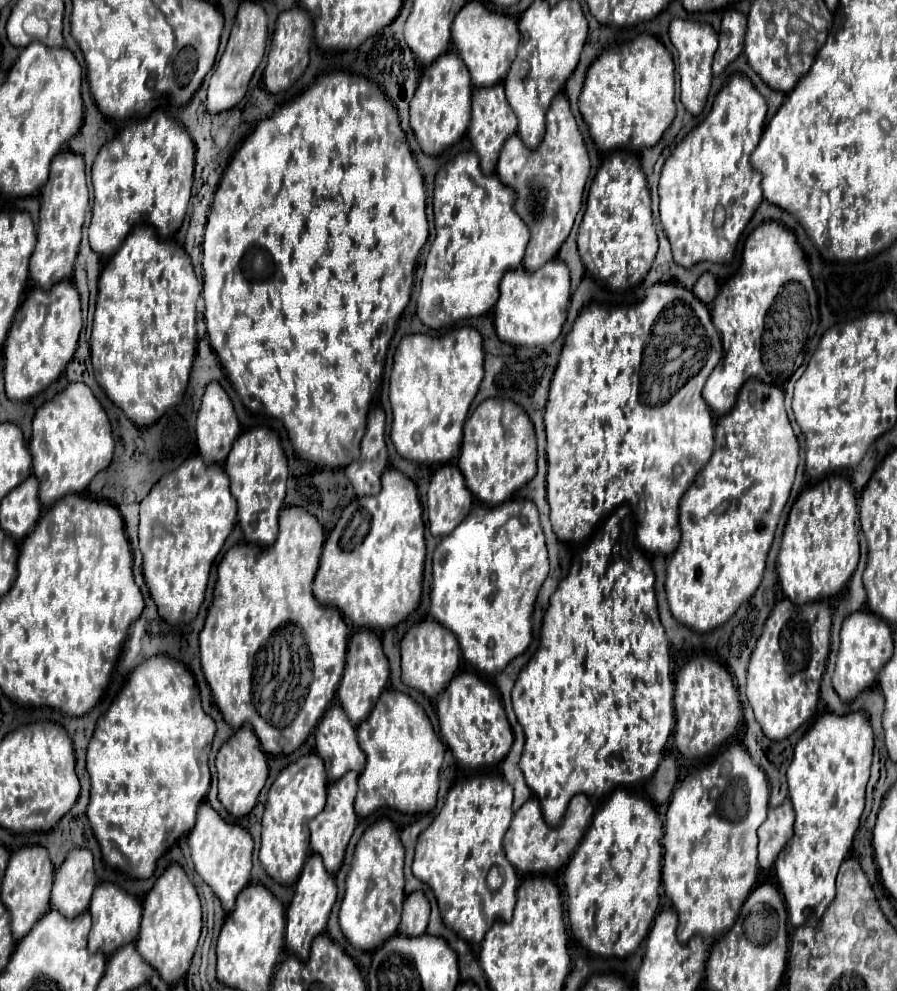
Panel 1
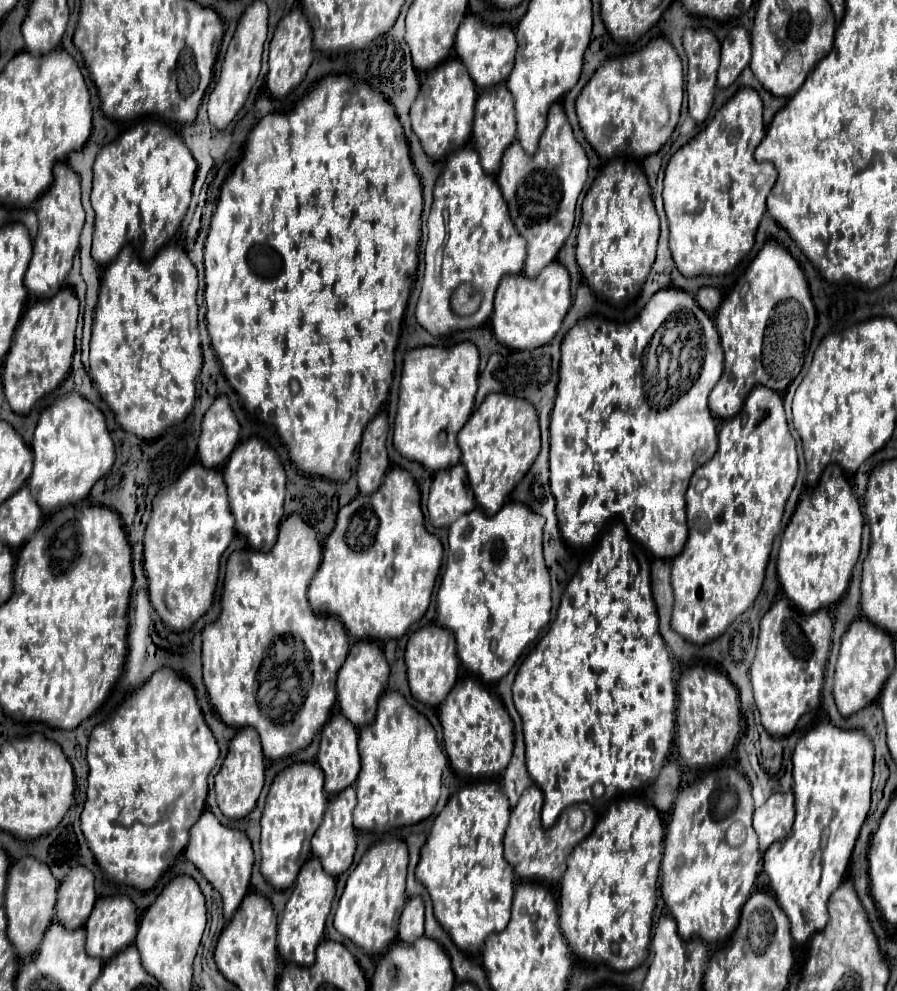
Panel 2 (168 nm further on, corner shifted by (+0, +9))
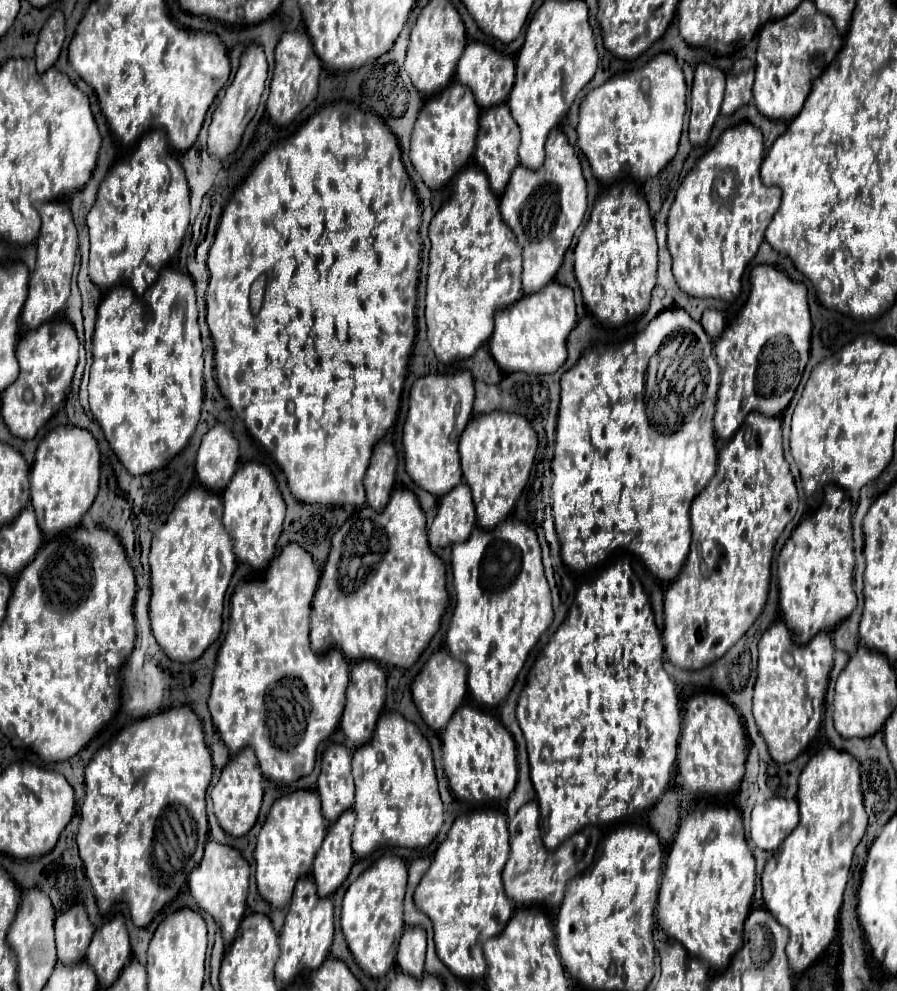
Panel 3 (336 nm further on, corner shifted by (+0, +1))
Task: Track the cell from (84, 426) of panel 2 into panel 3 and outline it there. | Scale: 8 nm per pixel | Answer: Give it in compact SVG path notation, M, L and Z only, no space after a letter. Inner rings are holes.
M57 426L39 444L31 468L31 502L39 528L45 534L57 534L79 526L83 514L91 508L101 478L101 452L97 438L79 426Z

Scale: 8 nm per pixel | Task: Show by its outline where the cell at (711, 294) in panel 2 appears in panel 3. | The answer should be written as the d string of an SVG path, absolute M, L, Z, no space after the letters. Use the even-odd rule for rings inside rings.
M707 308L703 312L703 318L701 318L701 326L705 328L705 332L711 336L711 338L719 338L723 328L725 328L725 316L723 312L715 310L715 308Z

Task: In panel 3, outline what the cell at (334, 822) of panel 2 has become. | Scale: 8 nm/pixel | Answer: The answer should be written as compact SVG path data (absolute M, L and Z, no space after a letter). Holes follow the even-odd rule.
M347 810L335 824L329 826L327 836L313 862L313 880L319 896L333 894L349 876L353 866L351 836L355 828L355 812Z

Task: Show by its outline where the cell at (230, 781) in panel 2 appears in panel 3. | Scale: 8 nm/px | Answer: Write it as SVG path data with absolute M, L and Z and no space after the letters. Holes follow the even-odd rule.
M243 748L239 754L235 754L227 766L223 768L223 774L219 778L219 782L215 784L211 798L213 798L213 810L215 816L221 824L221 828L233 836L245 836L251 826L257 820L261 802L263 802L263 774L259 772L259 764L257 764L257 756L253 748Z

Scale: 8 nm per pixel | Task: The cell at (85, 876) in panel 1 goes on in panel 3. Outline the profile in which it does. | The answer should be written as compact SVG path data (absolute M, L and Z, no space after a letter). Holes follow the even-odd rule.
M73 904L63 916L55 918L55 942L57 958L63 964L75 964L85 958L85 950L93 936L93 924L89 922L83 904Z

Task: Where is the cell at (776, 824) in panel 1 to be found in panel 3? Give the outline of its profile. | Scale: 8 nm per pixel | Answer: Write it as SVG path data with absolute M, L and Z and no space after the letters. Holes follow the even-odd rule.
M771 798L763 804L757 804L751 814L751 840L761 850L777 850L779 844L795 830L799 822L799 810L797 800L785 800L785 798Z

